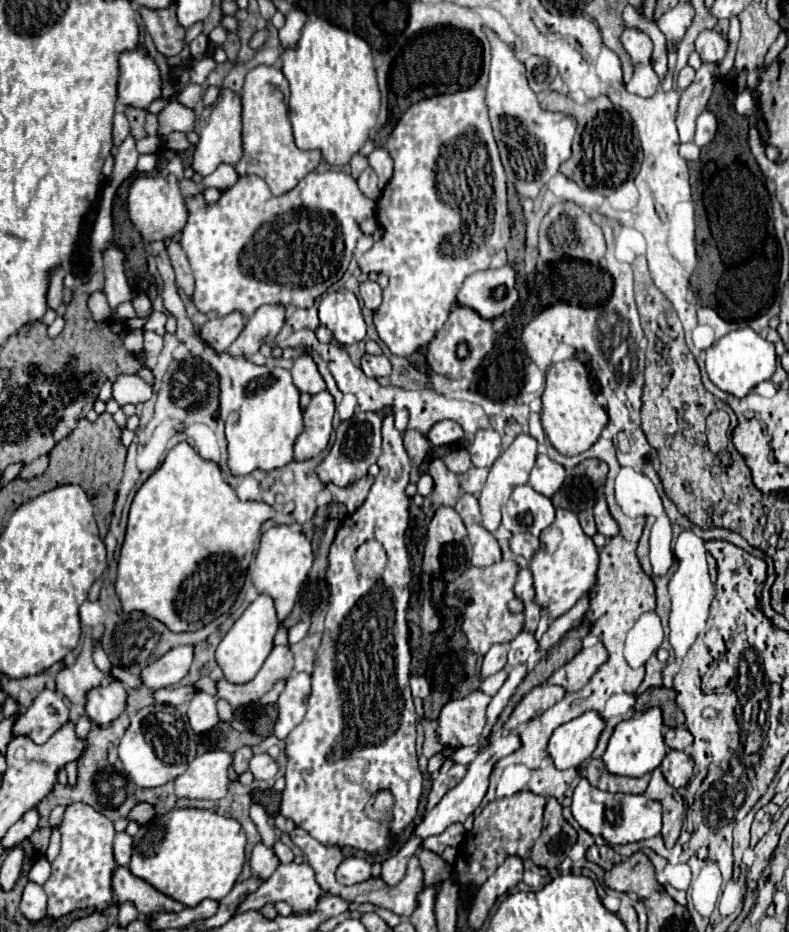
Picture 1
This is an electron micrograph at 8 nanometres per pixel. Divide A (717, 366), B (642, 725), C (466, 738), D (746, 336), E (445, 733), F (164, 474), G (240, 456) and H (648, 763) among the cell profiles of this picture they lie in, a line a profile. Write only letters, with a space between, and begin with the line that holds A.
A D
B H
C E
F
G

